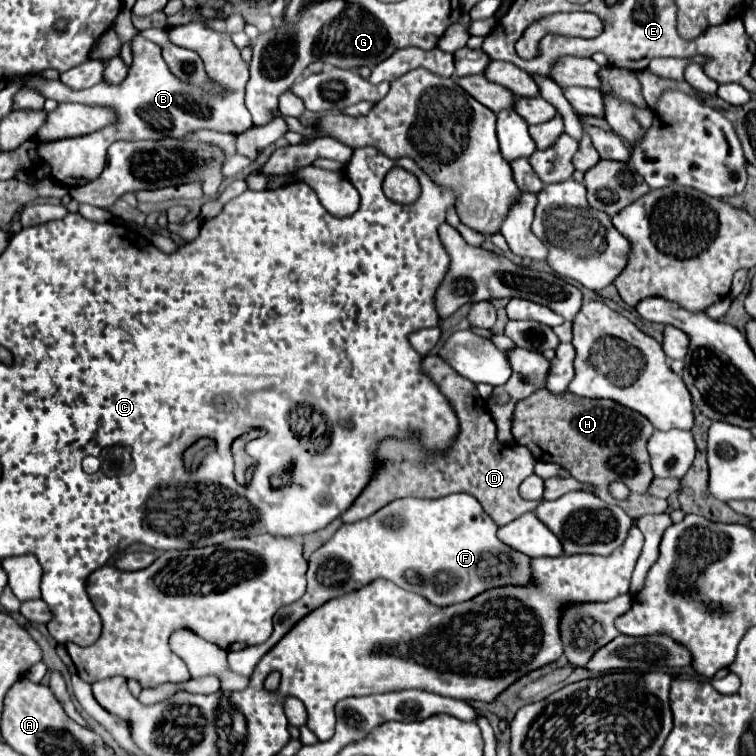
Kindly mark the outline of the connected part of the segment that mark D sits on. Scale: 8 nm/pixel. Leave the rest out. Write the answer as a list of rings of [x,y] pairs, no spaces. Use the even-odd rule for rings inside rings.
[[[428,354],[422,362],[426,374],[438,384],[442,394],[452,402],[458,420],[460,420],[460,434],[452,446],[452,450],[446,456],[426,456],[420,452],[420,446],[412,440],[384,440],[380,446],[380,454],[384,458],[384,464],[380,466],[378,474],[372,478],[368,488],[358,496],[358,500],[342,514],[344,522],[358,522],[392,500],[398,498],[442,498],[446,494],[454,492],[466,492],[472,494],[484,510],[496,520],[498,526],[504,526],[518,516],[530,512],[540,504],[540,500],[522,500],[519,494],[520,484],[534,473],[537,460],[524,446],[515,445],[508,448],[506,444],[500,444],[496,438],[496,424],[486,412],[486,402],[480,398],[476,384],[468,378],[462,378],[456,370],[452,370],[444,360],[440,360],[438,354]]]

